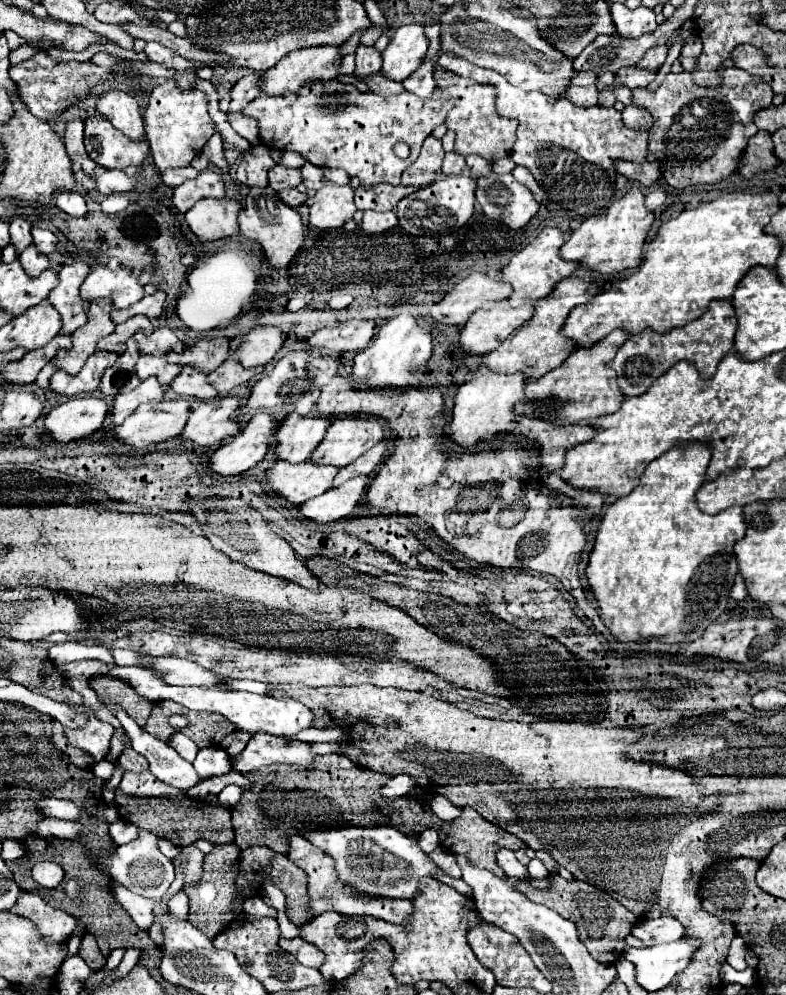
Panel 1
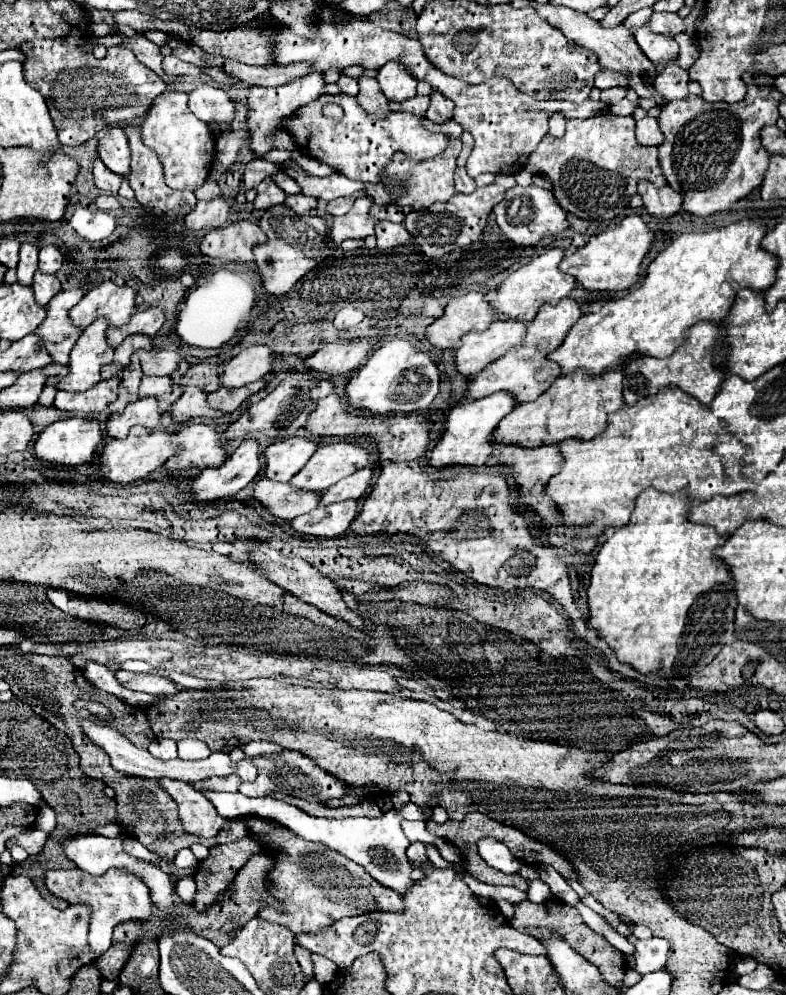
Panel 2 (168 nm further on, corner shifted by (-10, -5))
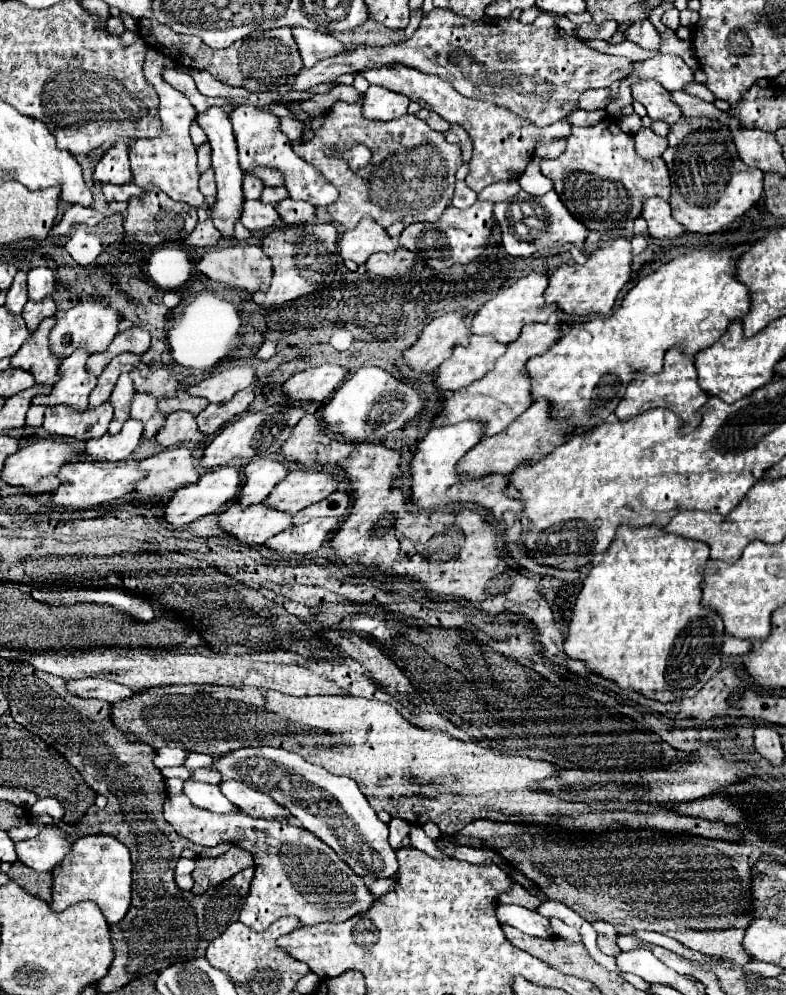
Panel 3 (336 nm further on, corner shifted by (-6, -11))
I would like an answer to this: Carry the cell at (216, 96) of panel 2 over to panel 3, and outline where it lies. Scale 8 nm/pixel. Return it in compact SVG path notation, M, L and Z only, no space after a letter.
M209 108L205 114L197 116L197 122L201 128L207 132L207 138L213 148L213 170L215 170L215 180L217 180L217 202L211 206L211 220L215 228L221 232L223 238L233 238L235 236L235 222L241 220L243 216L243 170L239 166L239 156L237 156L237 144L235 136L231 132L231 122L229 116L223 112L223 108Z

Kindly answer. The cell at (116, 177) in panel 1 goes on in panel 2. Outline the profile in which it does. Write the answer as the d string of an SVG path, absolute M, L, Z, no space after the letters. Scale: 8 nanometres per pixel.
M103 194L103 196L95 198L95 204L97 204L101 210L105 210L105 212L115 210L115 208L121 206L121 202L119 202L119 198L117 198L115 194Z

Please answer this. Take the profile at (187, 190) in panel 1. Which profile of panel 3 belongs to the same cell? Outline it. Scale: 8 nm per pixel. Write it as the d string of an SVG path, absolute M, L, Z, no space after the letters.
M211 218L207 222L197 224L197 228L185 238L187 246L195 246L195 248L205 248L205 246L217 246L219 242L219 230L213 226Z

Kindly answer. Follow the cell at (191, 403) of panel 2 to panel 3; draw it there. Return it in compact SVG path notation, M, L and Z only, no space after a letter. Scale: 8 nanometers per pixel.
M175 412L167 416L165 428L155 436L155 442L163 448L183 444L183 442L201 442L205 436L197 430L195 416L189 412Z

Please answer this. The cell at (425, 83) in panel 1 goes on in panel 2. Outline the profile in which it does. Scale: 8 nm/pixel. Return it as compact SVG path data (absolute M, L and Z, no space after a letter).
M433 90L431 92L431 104L427 108L427 118L435 124L443 124L447 120L453 118L453 102L449 98L445 98L441 92Z

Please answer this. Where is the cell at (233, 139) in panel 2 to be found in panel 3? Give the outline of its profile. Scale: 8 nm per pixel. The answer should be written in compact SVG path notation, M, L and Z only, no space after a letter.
M207 170L205 174L201 174L199 188L201 188L203 196L215 196L215 174L211 170Z

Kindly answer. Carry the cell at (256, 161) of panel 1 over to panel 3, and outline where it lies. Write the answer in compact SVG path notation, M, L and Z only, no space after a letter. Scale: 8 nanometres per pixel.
M247 200L245 212L241 218L241 224L247 230L267 230L275 228L279 222L279 214L275 212L275 206L263 204L261 200Z

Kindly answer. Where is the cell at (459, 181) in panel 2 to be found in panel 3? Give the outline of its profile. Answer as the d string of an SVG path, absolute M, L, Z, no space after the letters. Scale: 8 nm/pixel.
M457 180L457 186L455 186L455 194L453 194L453 200L451 200L451 206L455 208L469 208L477 202L477 194L463 182L463 180Z

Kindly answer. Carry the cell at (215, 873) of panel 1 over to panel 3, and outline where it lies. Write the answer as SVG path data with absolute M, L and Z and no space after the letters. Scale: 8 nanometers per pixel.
M231 846L229 852L219 858L197 858L197 868L193 872L193 892L203 894L207 888L225 882L247 866L253 866L253 856L239 846Z

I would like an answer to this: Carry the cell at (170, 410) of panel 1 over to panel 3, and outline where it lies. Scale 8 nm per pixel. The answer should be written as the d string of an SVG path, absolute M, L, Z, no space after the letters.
M75 462L67 464L59 470L59 486L51 492L51 504L65 508L65 510L89 510L93 506L123 498L127 492L135 488L139 478L143 478L143 472L137 468L139 462Z

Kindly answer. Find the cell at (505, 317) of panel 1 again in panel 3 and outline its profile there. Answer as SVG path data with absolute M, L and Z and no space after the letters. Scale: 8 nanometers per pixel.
M471 336L469 338L469 344L467 346L455 346L453 348L453 356L443 364L439 366L439 370L435 372L435 386L437 390L459 390L459 388L465 388L469 386L473 380L479 380L483 378L497 362L499 356L503 356L507 346L503 344L495 344L495 340L491 340L491 336Z

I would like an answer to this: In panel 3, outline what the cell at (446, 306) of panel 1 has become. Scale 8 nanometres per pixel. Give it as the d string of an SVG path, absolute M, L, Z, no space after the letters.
M443 314L431 320L419 334L419 340L403 352L409 368L421 374L435 374L435 370L451 358L451 352L459 344L467 344L471 332L467 320L457 314Z

